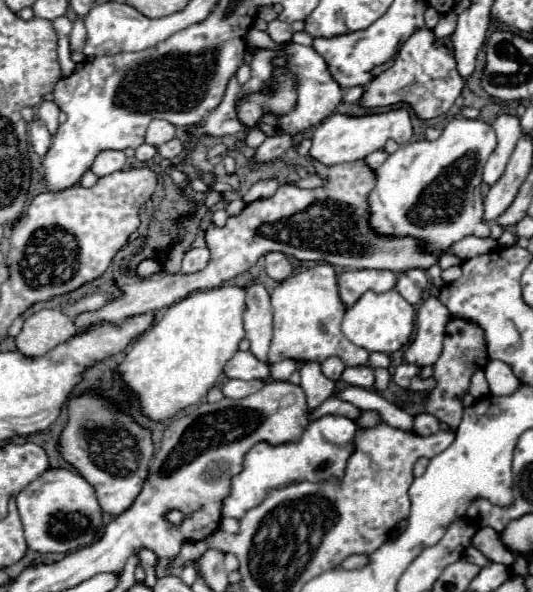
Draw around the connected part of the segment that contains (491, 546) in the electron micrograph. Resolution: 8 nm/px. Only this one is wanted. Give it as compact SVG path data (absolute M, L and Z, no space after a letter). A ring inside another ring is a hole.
M479 527L473 535L473 547L477 547L493 563L505 563L507 567L515 565L515 555L499 543L497 531L491 527Z

